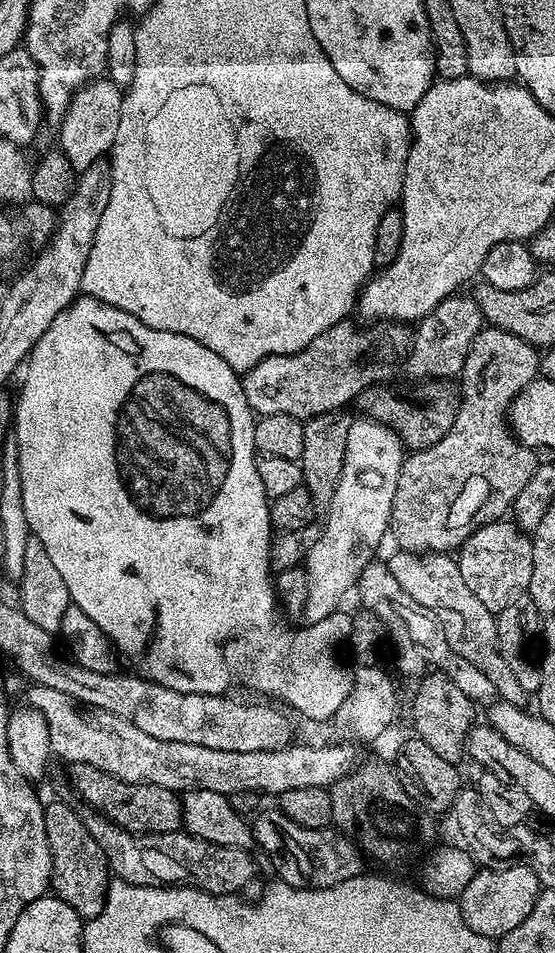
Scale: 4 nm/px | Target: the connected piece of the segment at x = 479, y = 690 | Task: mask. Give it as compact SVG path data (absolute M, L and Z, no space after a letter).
M373 562L362 570L358 581L358 593L365 609L373 612L379 620L383 620L390 629L390 636L396 639L396 648L400 651L400 668L408 676L419 678L425 675L426 669L446 674L466 698L470 698L477 706L484 706L497 695L494 682L478 670L478 666L466 662L462 654L452 651L444 633L442 622L430 610L426 610L402 586L398 586L398 578L390 574L387 563Z

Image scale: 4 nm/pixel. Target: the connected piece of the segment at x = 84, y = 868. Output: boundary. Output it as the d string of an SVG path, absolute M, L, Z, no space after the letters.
M56 800L53 804L50 802L44 804L44 817L46 818L46 842L50 842L50 858L52 859L52 879L50 881L50 888L55 895L59 896L62 902L66 902L70 906L74 906L74 910L82 918L91 918L102 914L104 909L104 900L108 896L108 886L110 883L110 869L106 854L102 850L102 846L98 844L87 830L87 826L84 824L84 816L81 813L76 813L74 809L68 804L63 804L62 801Z

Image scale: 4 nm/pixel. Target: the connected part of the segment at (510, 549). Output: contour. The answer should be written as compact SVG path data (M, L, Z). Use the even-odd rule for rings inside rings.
M508 518L495 520L492 524L482 524L475 532L466 538L466 542L458 549L458 563L462 570L462 579L466 581L466 586L470 586L470 591L474 593L474 598L486 606L486 610L498 613L506 610L514 598L525 595L530 586L530 574L534 574L534 546L532 536L525 532L519 524Z

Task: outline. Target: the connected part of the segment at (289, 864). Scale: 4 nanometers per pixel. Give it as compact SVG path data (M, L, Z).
M279 810L261 811L251 821L252 839L272 859L281 881L295 888L329 888L354 878L360 869L356 845L339 830L303 828L298 822L290 822Z

